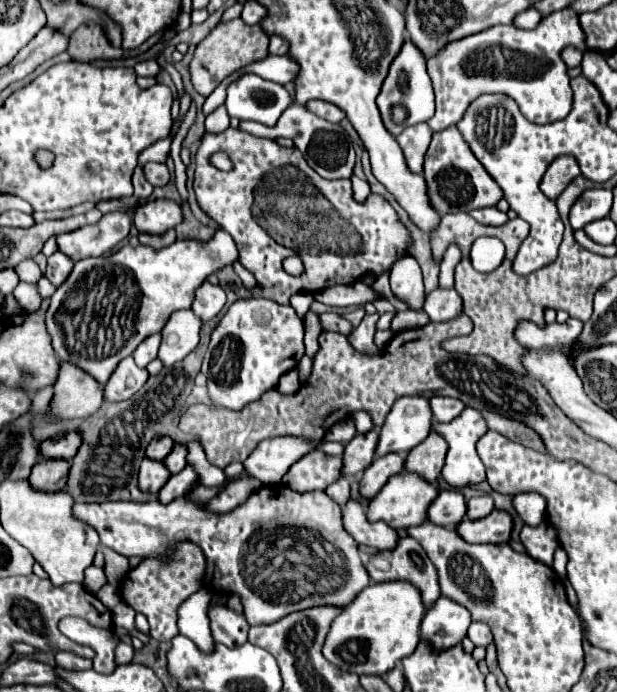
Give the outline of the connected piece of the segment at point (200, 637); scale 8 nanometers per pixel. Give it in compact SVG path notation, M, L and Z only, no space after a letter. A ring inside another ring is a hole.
M201 588L199 592L191 594L191 598L183 602L183 606L179 606L179 632L193 640L195 646L205 654L211 654L215 650L207 616L211 596L213 594L207 588Z

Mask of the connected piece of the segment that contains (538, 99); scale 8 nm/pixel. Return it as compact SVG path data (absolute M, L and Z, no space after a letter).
M571 8L545 16L535 30L491 26L447 46L447 50L441 50L435 58L427 60L427 72L435 88L437 104L435 116L427 124L433 132L457 126L457 122L463 120L467 106L481 94L505 94L513 98L523 116L535 124L549 124L565 118L565 114L571 110L573 98L567 64L561 58L561 52L567 46L581 52L591 50L579 24L579 16Z

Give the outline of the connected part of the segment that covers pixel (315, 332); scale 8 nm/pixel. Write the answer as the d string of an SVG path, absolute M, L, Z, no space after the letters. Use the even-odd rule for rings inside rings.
M307 312L305 316L305 350L309 358L315 358L317 354L317 338L321 334L321 326L319 326L319 318L313 312Z

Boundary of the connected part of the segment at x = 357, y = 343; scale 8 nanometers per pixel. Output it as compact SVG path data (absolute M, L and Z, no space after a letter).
M365 314L363 322L357 326L357 330L351 330L351 334L347 336L349 342L357 348L357 352L361 354L369 354L369 356L379 356L381 350L375 344L375 322L379 319L380 315Z

